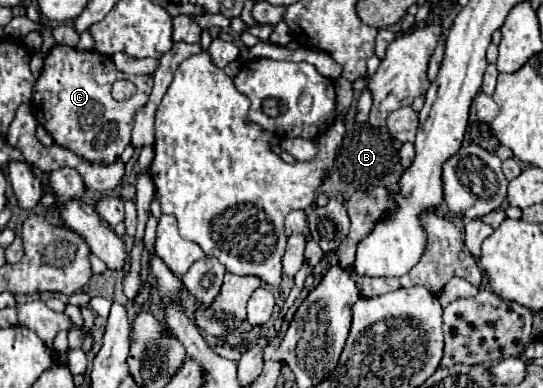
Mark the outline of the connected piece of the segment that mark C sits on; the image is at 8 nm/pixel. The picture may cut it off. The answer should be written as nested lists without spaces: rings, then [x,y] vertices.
[[[55,45],[45,57],[45,67],[35,83],[31,111],[37,123],[49,131],[57,145],[71,149],[91,163],[113,163],[129,145],[133,127],[131,101],[119,103],[111,97],[111,83],[117,79],[129,79],[135,83],[137,91],[141,91],[141,107],[147,103],[153,89],[151,75],[127,75],[121,73],[107,55]]]

